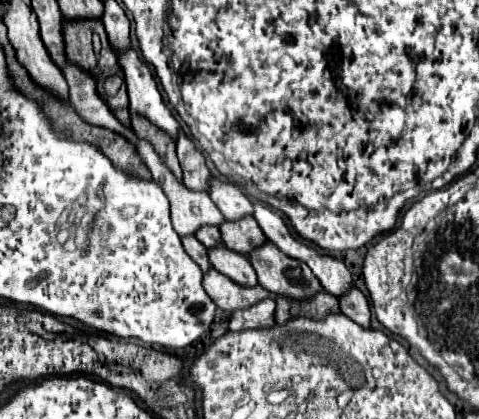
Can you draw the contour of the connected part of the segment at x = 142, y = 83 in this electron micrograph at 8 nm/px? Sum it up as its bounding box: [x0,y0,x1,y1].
[116,48,180,142]

